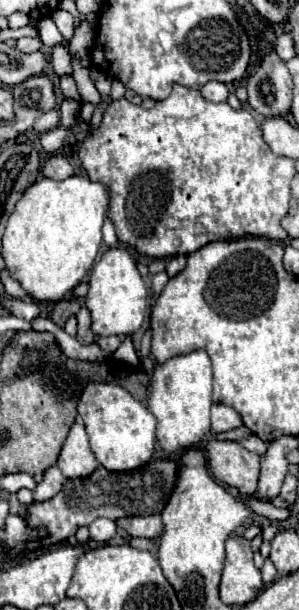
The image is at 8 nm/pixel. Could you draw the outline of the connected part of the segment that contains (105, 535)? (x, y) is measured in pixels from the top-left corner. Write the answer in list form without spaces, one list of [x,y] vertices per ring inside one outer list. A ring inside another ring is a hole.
[[[96,518],[90,526],[90,538],[88,538],[88,550],[94,550],[102,544],[108,544],[116,536],[116,524],[110,518]]]

